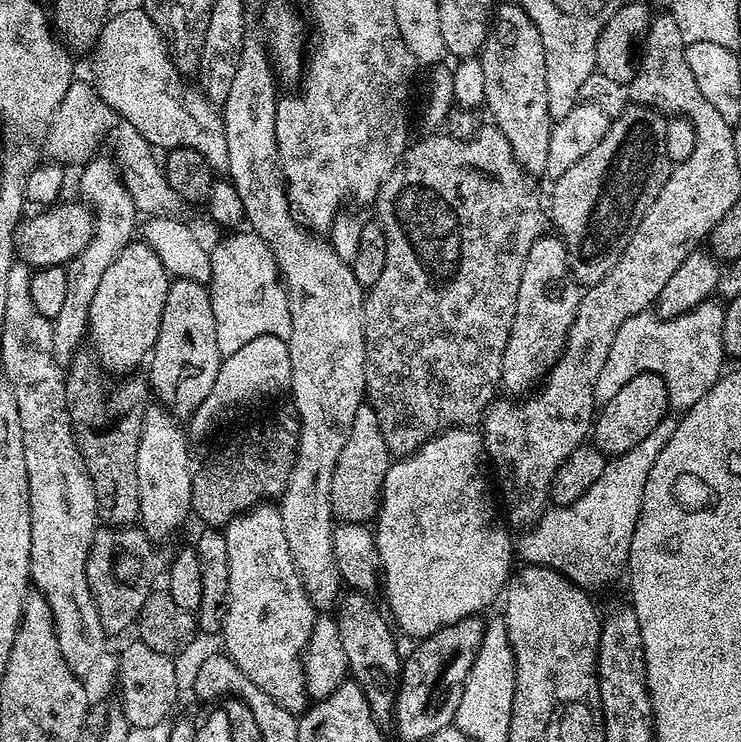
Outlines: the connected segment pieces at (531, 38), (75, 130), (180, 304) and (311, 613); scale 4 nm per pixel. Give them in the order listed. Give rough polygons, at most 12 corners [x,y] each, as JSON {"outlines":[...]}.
{"outlines":[[[497,3],[478,59],[484,104],[525,172],[554,122],[542,34]],[[91,83],[67,92],[43,155],[83,166],[115,128],[115,165],[137,213],[175,213],[157,153]],[[173,279],[147,365],[151,395],[191,417],[221,359],[207,287]],[[279,507],[222,531],[223,651],[255,684],[304,680],[318,613]]]}

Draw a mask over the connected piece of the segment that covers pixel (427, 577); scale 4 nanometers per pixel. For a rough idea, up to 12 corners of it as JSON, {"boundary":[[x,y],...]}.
{"boundary":[[475,427],[388,465],[374,521],[395,627],[483,613],[514,571]]}

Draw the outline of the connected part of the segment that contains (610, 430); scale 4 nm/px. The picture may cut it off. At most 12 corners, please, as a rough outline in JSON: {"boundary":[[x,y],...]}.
{"boundary":[[630,378],[597,411],[591,443],[605,457],[643,442],[669,412],[663,378]]}

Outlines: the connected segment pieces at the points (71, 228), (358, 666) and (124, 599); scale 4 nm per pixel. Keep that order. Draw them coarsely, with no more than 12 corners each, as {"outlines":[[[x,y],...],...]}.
{"outlines":[[[57,203],[21,219],[16,255],[64,266],[92,240],[93,211]],[[367,592],[334,616],[351,679],[376,720],[391,719],[402,652]],[[139,526],[97,527],[86,578],[109,637],[137,623],[162,568]]]}

